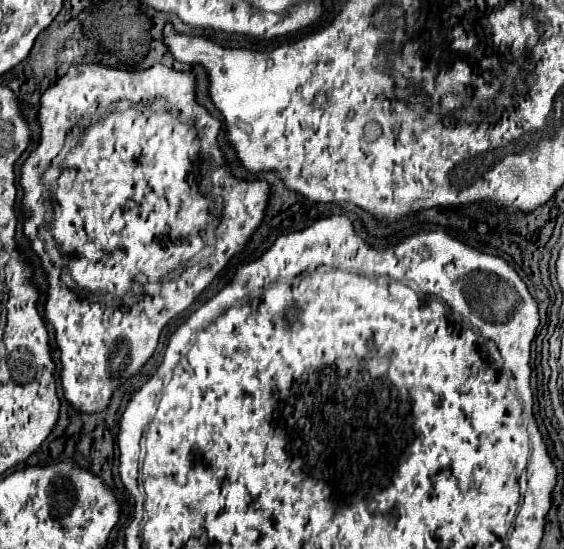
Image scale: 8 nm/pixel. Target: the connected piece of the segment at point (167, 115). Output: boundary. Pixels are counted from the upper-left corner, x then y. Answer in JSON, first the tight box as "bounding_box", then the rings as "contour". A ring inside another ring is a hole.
{"bounding_box":[20,62,272,414],"contour":[[[100,62],[74,64],[62,78],[58,78],[56,84],[42,92],[36,120],[40,126],[38,146],[22,164],[20,178],[20,186],[24,190],[20,208],[23,233],[40,258],[48,280],[48,300],[44,306],[44,316],[54,326],[56,346],[60,350],[60,380],[64,398],[76,412],[100,414],[110,406],[112,394],[128,378],[138,374],[142,366],[152,358],[164,326],[174,316],[184,312],[234,256],[240,256],[246,250],[250,238],[266,218],[272,190],[266,180],[248,182],[244,178],[236,178],[230,172],[230,166],[226,164],[224,152],[218,142],[223,123],[196,102],[194,72],[176,72],[162,64],[154,64],[152,68],[142,72],[112,68]],[[124,105],[127,106],[126,110],[120,110]],[[97,112],[108,114],[88,124],[80,132],[76,146],[62,162],[62,172],[56,180],[56,188],[50,192],[52,198],[49,207],[49,189],[40,182],[44,168],[59,154],[68,130],[72,130],[72,126],[84,114],[90,114],[94,118]],[[199,178],[207,182],[216,197],[220,197],[219,210],[218,206],[210,204],[206,196],[202,196],[200,188],[194,182]],[[212,222],[216,224],[214,233],[218,236],[218,242],[216,254],[210,256],[208,266],[192,266],[188,274],[180,274],[180,278],[172,282],[162,282],[194,260],[194,256],[202,250],[202,242],[208,240],[206,228],[212,226]],[[41,226],[48,228],[56,242],[58,256],[64,262],[56,264],[60,269],[50,261],[44,242],[38,237]]]}

